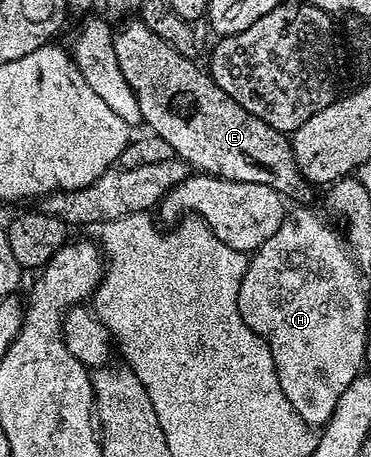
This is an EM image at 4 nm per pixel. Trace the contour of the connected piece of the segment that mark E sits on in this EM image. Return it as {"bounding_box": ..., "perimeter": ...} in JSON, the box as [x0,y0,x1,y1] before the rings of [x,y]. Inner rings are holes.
{"bounding_box":[114,19,312,203],"perimeter":[[[130,19],[123,24],[122,30],[117,30],[117,32],[114,33],[114,46],[116,47],[116,59],[117,62],[120,65],[120,71],[124,74],[124,79],[128,80],[128,85],[132,87],[133,93],[136,95],[137,102],[140,104],[140,113],[142,115],[142,121],[147,124],[151,129],[149,129],[155,136],[160,137],[164,139],[166,143],[170,147],[172,147],[175,156],[178,157],[179,160],[185,162],[187,165],[189,165],[193,170],[196,170],[197,172],[200,172],[204,175],[209,175],[212,177],[223,177],[224,179],[228,179],[229,181],[239,181],[240,183],[264,183],[268,187],[272,187],[274,190],[277,191],[277,193],[281,193],[283,198],[289,199],[290,197],[292,200],[294,200],[294,203],[306,203],[309,201],[306,201],[310,197],[310,192],[312,192],[312,186],[309,181],[306,180],[305,177],[302,176],[301,171],[298,170],[298,164],[296,163],[296,159],[294,158],[294,147],[291,141],[291,138],[287,136],[287,134],[281,133],[280,131],[276,131],[274,127],[268,127],[268,123],[264,123],[264,119],[260,119],[256,115],[252,115],[248,112],[244,107],[240,107],[240,103],[236,103],[236,99],[232,99],[227,93],[225,93],[222,88],[217,85],[217,83],[212,80],[212,78],[209,75],[209,72],[202,68],[200,69],[196,64],[198,64],[193,58],[186,57],[184,55],[180,55],[180,51],[176,51],[172,47],[168,47],[168,43],[164,43],[164,39],[160,39],[160,35],[152,35],[152,31],[148,31],[148,27],[140,20],[140,19]]]}

